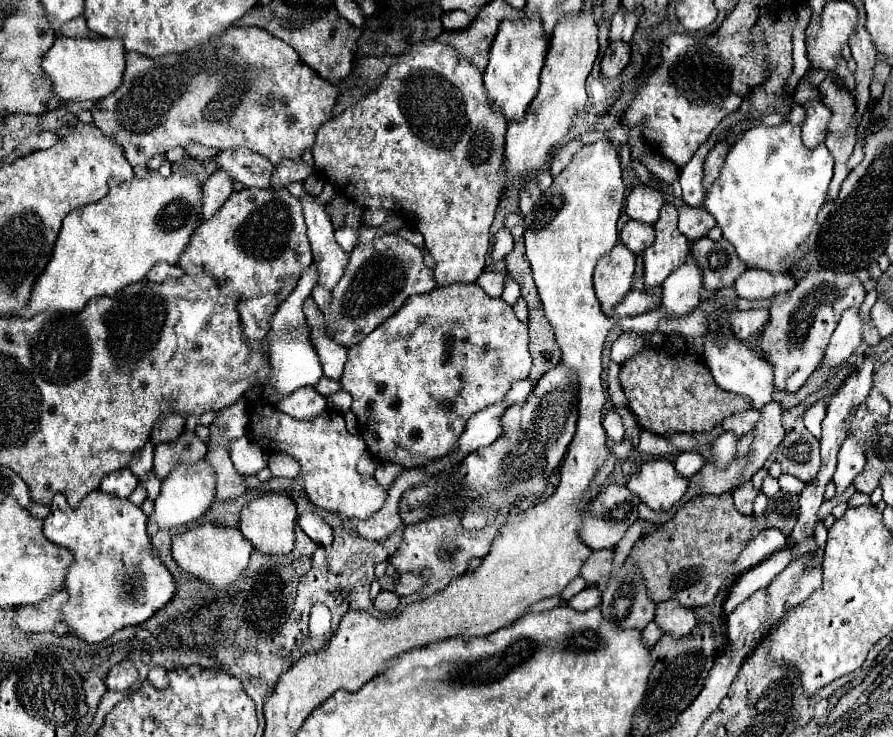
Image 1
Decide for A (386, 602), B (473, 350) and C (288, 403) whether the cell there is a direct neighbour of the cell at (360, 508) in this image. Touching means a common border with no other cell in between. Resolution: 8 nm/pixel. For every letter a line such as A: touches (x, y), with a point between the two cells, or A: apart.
A: apart
B: touches (363, 440)
C: touches (295, 417)

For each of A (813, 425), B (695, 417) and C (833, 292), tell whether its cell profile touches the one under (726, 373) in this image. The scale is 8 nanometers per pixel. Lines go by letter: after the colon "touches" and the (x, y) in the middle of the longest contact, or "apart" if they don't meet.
A: apart
B: touches (718, 385)
C: touches (771, 367)

